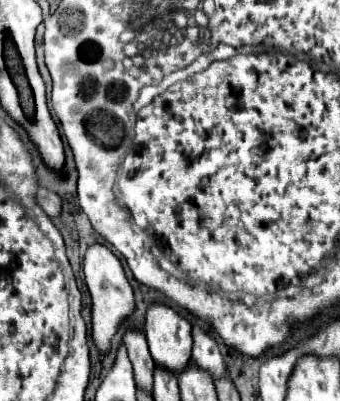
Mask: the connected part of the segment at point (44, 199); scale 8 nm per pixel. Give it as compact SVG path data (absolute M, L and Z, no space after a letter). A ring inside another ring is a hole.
M39 187L37 189L37 195L35 195L35 201L43 207L43 211L49 217L57 217L59 211L61 211L61 199L59 199L59 195L53 193L53 191L49 191L49 189Z

